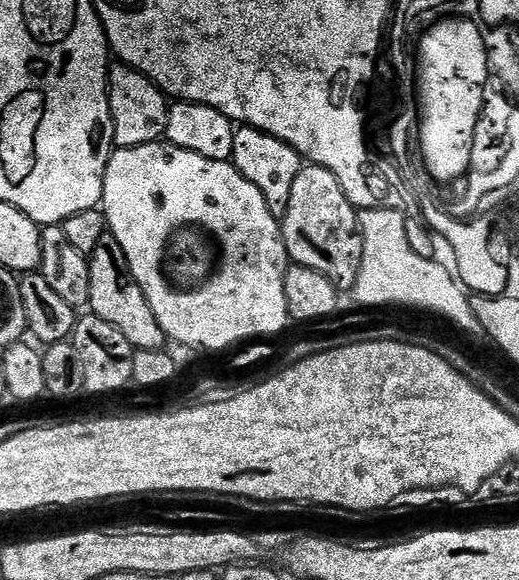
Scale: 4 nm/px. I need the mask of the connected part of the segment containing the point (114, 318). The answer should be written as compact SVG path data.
M110 234L103 236L101 242L97 242L97 250L93 250L89 259L91 262L89 308L94 316L105 318L105 322L117 326L117 330L121 330L121 334L129 338L129 342L136 350L163 348L168 343L167 335L165 330L161 330L137 278L133 278L129 270L129 258L125 258L125 250L121 250L121 242L117 242L117 238Z

